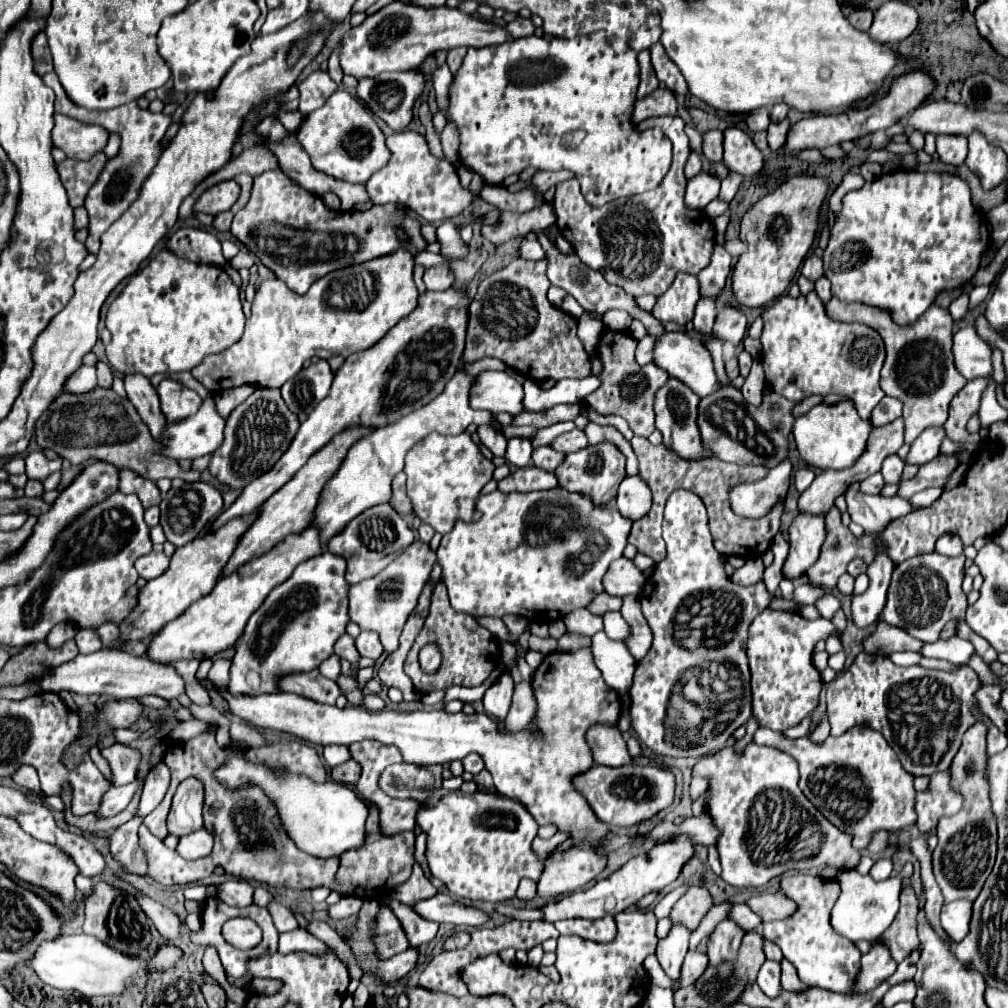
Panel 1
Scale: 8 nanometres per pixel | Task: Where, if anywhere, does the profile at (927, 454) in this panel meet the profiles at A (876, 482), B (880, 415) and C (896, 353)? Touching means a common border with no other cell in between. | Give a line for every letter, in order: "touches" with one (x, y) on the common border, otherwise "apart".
A: apart
B: apart
C: touches (923, 431)

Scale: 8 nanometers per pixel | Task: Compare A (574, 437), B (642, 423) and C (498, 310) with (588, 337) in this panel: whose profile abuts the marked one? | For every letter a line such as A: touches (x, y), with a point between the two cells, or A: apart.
A: apart
B: touches (599, 338)
C: touches (580, 339)

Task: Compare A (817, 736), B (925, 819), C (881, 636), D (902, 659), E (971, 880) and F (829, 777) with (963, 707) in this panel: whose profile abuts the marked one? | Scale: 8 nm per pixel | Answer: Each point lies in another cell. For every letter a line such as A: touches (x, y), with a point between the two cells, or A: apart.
A: touches (829, 724)
B: touches (938, 772)
C: touches (875, 653)
D: touches (900, 665)
E: touches (961, 742)
F: touches (885, 741)

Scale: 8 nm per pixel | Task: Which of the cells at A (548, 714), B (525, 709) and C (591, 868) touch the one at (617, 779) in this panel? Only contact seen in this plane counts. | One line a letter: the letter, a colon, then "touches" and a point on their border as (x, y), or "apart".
A: touches (587, 800)
B: apart
C: apart

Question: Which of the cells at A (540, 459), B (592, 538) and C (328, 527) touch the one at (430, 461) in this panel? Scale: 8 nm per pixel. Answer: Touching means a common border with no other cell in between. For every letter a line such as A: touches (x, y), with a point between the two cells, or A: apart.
A: apart
B: touches (457, 520)
C: touches (424, 437)

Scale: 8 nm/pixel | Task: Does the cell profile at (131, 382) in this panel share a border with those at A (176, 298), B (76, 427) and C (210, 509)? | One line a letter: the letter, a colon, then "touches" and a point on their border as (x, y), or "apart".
A: touches (137, 373)
B: touches (141, 418)
C: apart

